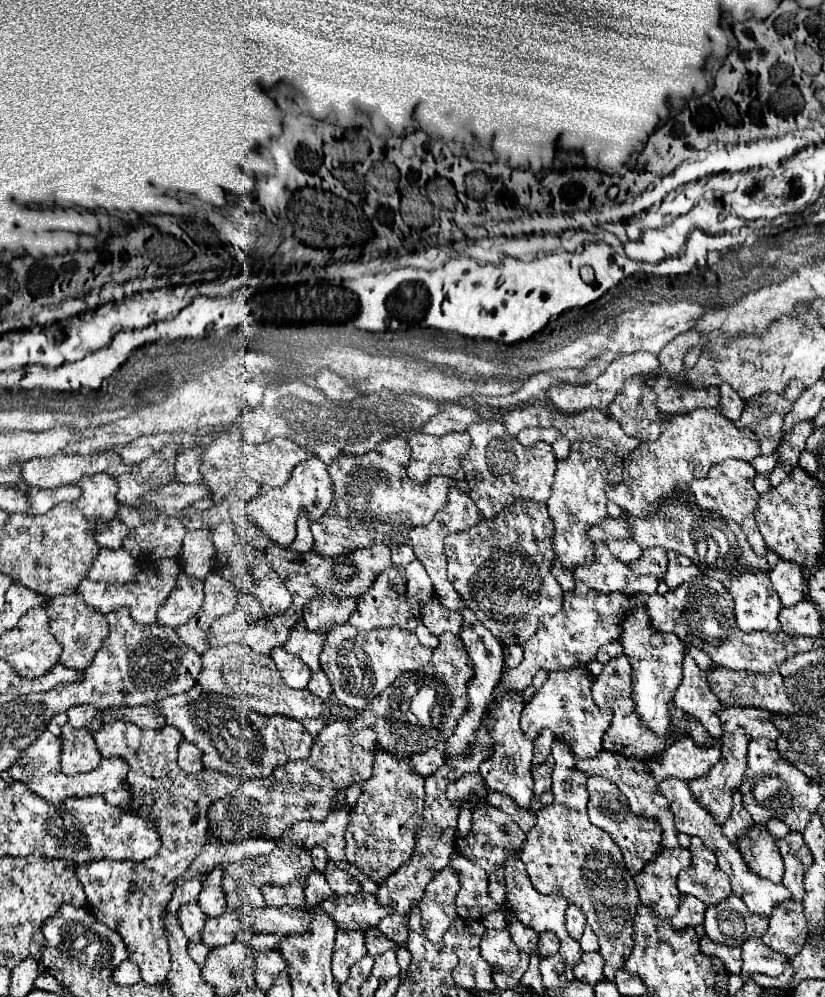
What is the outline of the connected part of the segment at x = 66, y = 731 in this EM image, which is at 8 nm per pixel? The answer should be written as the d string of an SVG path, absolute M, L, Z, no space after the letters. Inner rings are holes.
M68 723L62 727L62 771L68 775L94 771L102 761L100 751L92 739L92 733L84 729L74 729Z

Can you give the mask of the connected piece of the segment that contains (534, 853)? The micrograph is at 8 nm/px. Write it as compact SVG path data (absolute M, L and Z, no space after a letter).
M562 739L554 743L552 755L556 761L552 773L554 803L536 811L536 825L528 831L526 841L520 847L522 861L534 889L546 895L562 895L586 915L588 925L600 939L600 953L606 959L604 975L606 979L614 979L616 969L624 965L634 947L632 931L640 903L638 891L630 871L626 871L620 847L610 835L588 821L586 775L574 767L576 759L570 755L570 749L564 747Z

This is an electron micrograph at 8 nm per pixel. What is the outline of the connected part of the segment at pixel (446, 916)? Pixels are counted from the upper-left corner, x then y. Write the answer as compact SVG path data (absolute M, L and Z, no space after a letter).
M446 867L442 869L424 891L422 901L418 903L422 915L422 929L432 943L440 943L442 935L456 917L454 899L458 893L458 875Z

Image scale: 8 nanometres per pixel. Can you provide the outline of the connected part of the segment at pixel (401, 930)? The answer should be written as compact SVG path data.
M394 913L394 915L384 917L376 927L378 927L378 931L382 931L388 939L392 939L392 941L398 943L400 947L404 947L404 943L406 943L406 935L408 935L406 925L408 925L408 915Z

